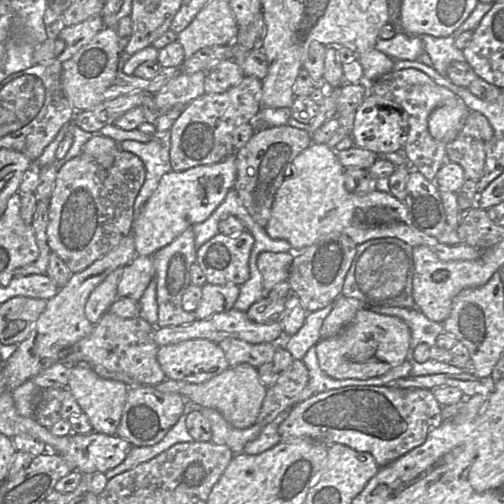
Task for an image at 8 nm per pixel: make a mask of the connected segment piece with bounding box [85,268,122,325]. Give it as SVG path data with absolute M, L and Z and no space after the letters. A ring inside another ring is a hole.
M122 268L110 273L89 295L85 305L85 316L96 325L118 298L117 285Z

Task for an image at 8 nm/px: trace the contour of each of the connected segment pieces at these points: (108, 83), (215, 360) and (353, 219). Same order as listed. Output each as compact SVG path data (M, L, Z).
M104 27L94 38L84 45L70 59L62 63L61 84L64 94L76 112L91 110L101 103L130 94L135 91L157 93L170 79L180 72L179 67L164 68L152 79L143 79L134 75L127 75L123 66L130 56L121 49L121 40L116 29Z
M202 338L161 346L157 360L166 379L194 384L204 383L230 367L218 343Z
M312 143L293 160L275 194L265 229L270 238L289 242L294 252L311 246L330 233L346 234L357 245L376 238L395 237L412 247L426 246L446 262L474 260L484 250L466 243L447 245L429 236L413 225L405 203L390 192L378 189L368 194L349 192L345 187L345 168L337 152L326 143Z

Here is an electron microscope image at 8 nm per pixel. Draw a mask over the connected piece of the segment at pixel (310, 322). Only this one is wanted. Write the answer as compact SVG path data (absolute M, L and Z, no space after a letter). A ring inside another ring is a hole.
M333 303L322 309L308 312L305 322L300 330L292 336L283 337L281 339L281 344L283 344L291 353L293 359L303 360L307 351L319 342L321 339L321 326L332 308Z

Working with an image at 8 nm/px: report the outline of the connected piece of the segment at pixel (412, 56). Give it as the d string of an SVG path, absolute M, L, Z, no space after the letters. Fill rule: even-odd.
M397 31L390 39L378 38L375 43L375 48L395 61L415 61L424 52L421 37L408 35L403 31Z

